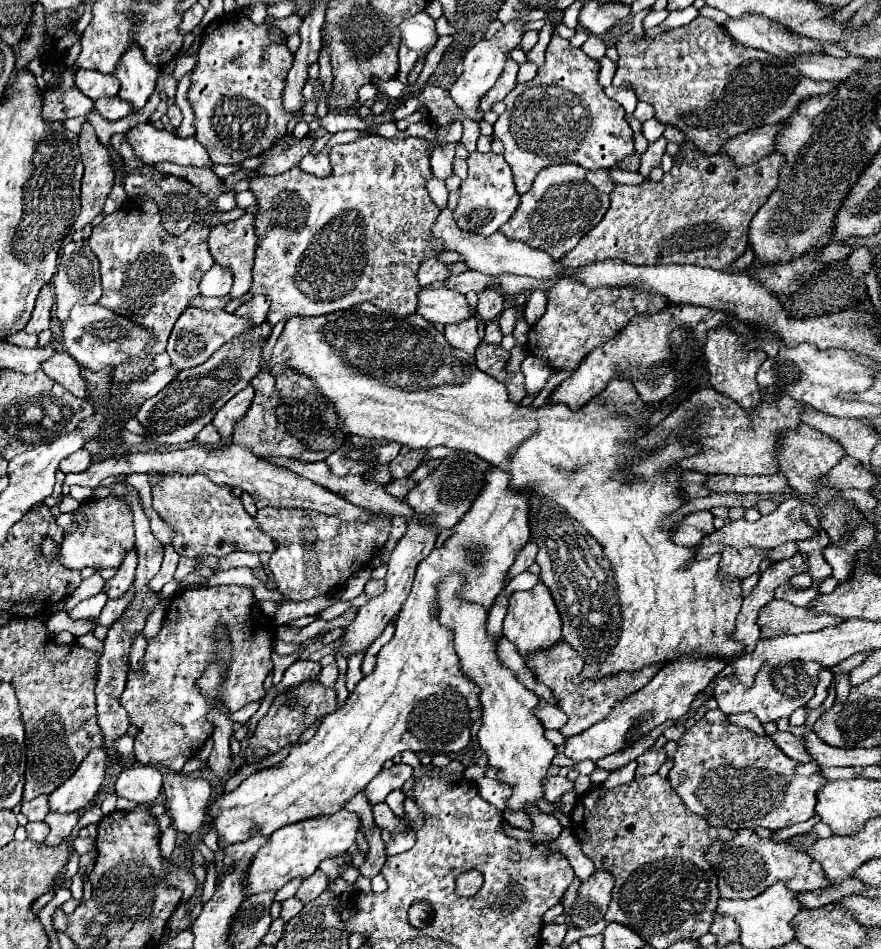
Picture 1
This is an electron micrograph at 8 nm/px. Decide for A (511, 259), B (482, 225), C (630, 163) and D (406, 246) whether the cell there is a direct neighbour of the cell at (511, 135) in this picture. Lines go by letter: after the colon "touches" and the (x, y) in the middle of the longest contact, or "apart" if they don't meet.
A: apart
B: touches (512, 174)
C: touches (622, 157)
D: apart

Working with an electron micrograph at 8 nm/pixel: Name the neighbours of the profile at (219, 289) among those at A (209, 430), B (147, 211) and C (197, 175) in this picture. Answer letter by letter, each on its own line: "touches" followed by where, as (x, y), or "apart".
A: apart
B: touches (201, 278)
C: apart

